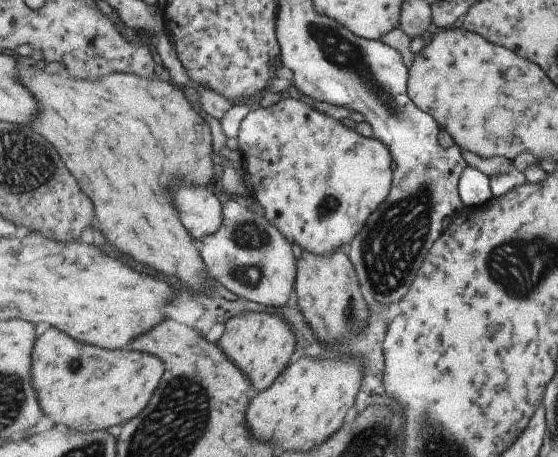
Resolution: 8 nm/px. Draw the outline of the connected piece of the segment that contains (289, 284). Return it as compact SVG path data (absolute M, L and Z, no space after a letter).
M223 198L224 225L200 242L203 259L211 275L226 289L266 308L281 309L296 287L299 262L292 242L268 221L259 209L242 199Z

